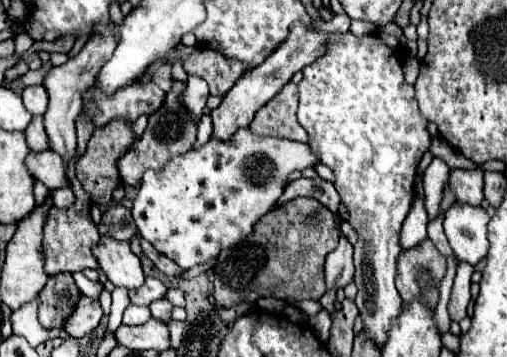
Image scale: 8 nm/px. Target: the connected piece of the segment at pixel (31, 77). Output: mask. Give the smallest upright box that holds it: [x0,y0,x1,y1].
[20,62,52,86]

